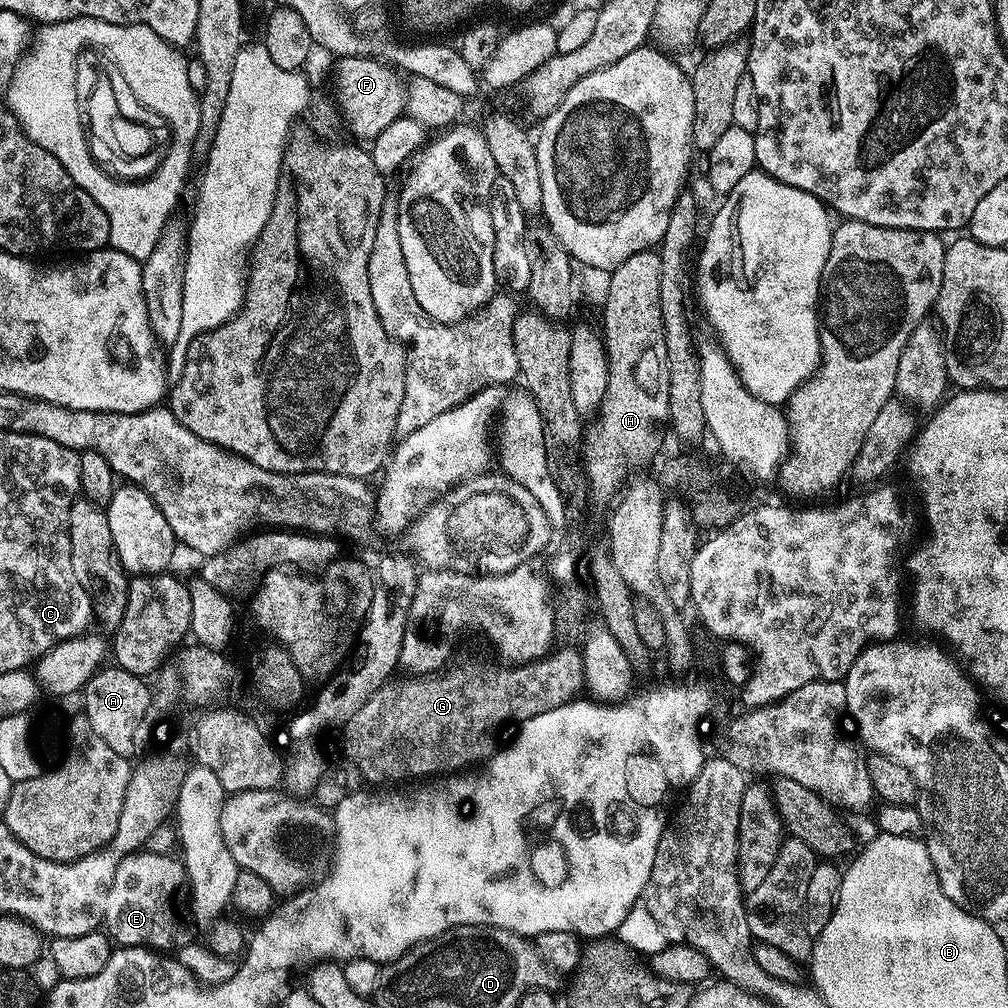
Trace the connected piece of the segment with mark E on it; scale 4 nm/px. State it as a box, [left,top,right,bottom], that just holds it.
[101,852,190,952]

